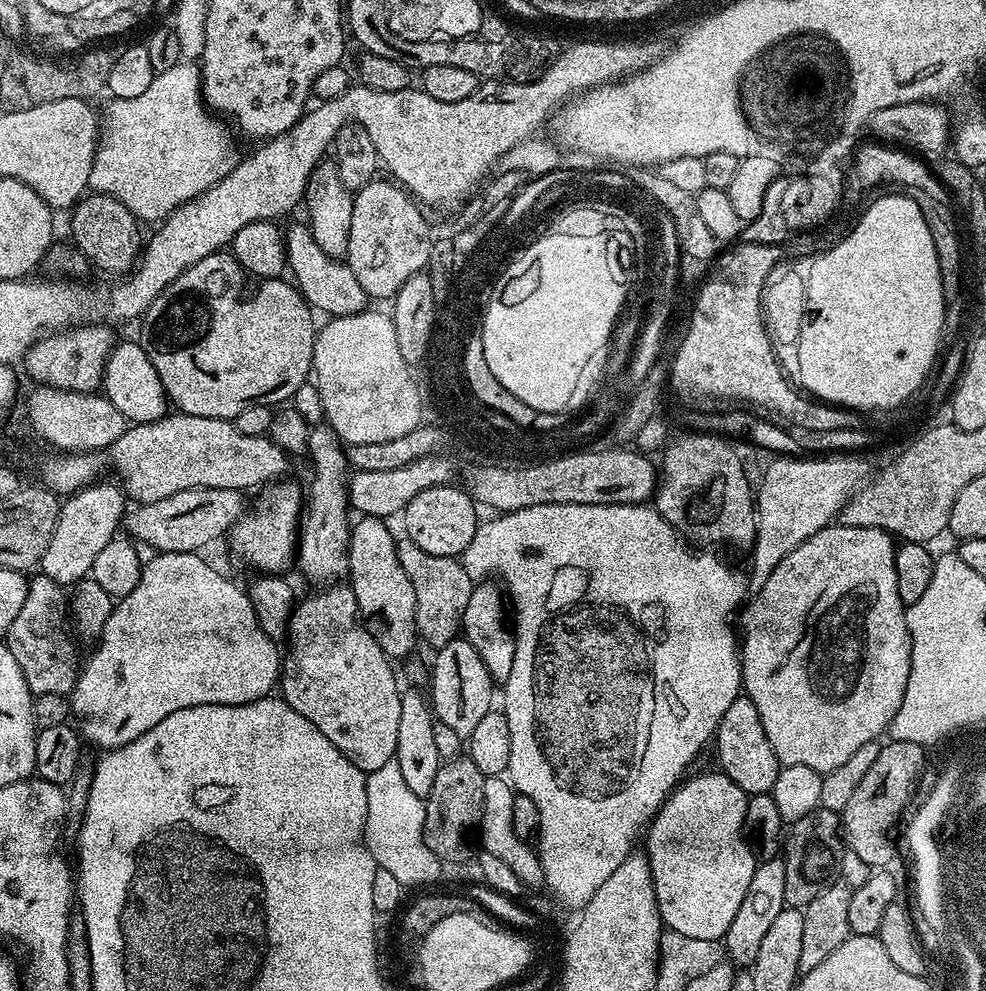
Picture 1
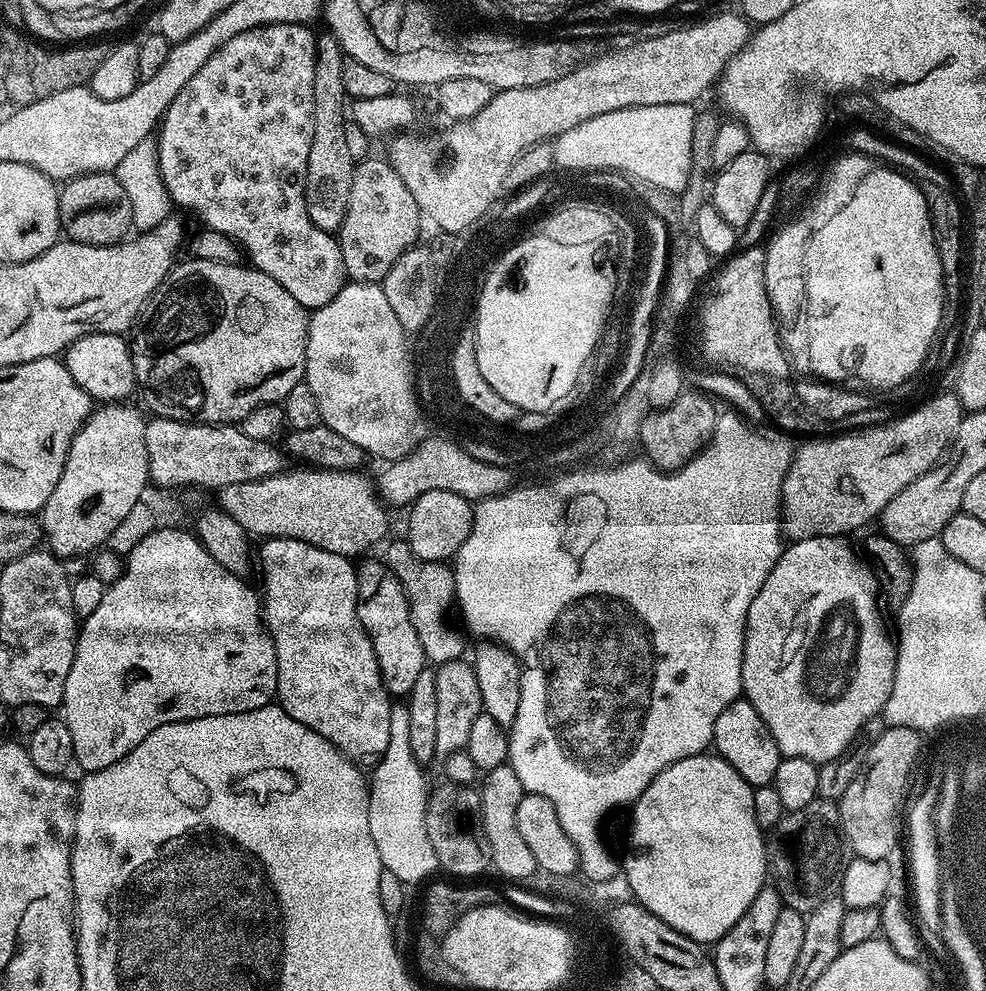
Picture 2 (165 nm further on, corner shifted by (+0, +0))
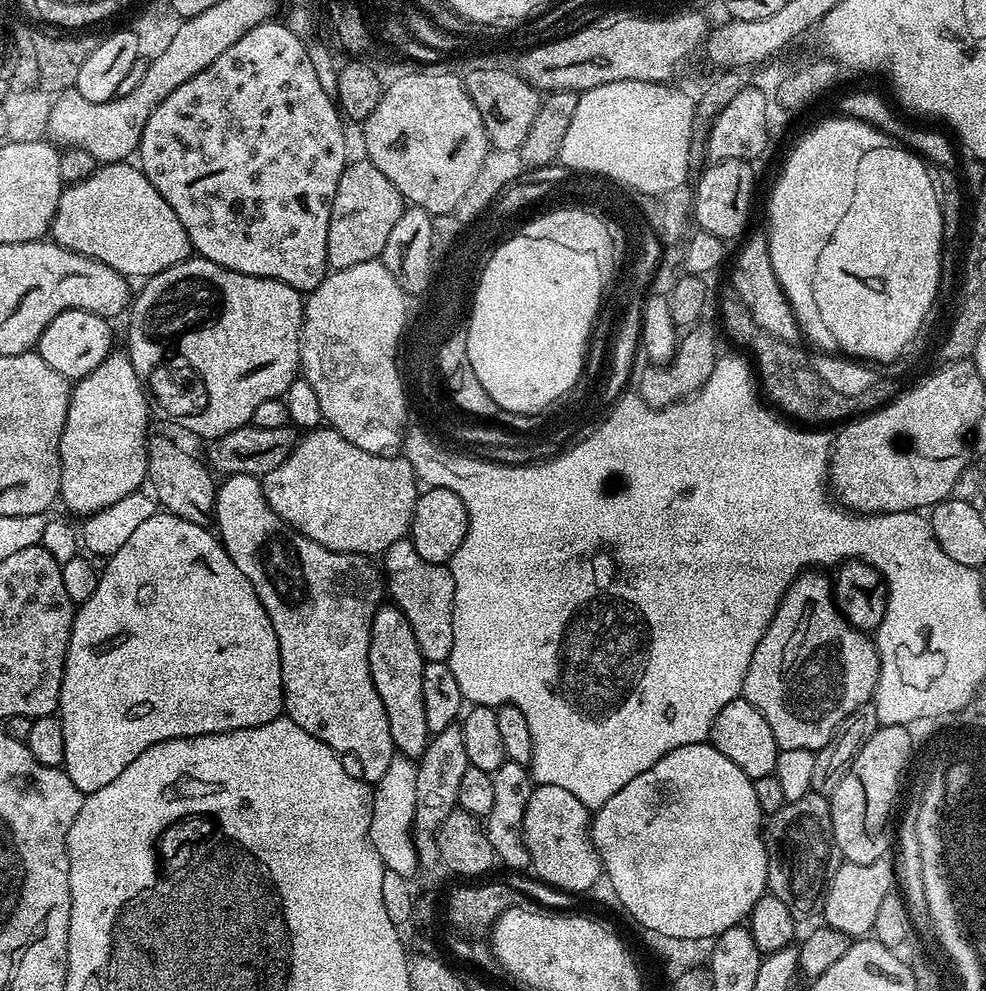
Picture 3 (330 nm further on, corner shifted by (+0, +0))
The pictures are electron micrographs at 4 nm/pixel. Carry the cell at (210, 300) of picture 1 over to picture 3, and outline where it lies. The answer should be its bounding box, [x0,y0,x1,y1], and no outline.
[126,258,305,442]

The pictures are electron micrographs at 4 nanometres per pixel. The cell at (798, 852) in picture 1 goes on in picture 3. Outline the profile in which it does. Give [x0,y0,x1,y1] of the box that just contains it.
[767,792,835,922]

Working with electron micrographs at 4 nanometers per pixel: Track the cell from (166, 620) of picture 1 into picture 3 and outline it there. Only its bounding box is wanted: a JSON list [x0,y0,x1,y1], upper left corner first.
[58,510,284,793]

